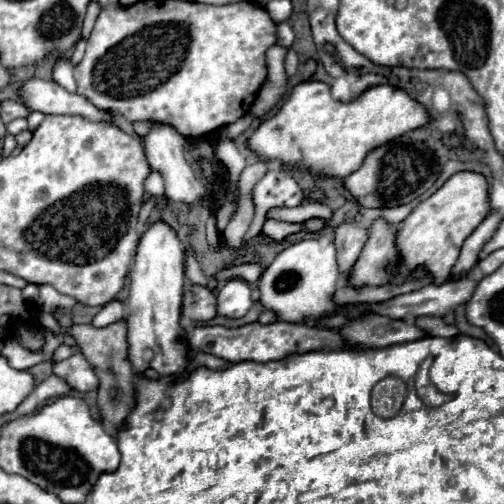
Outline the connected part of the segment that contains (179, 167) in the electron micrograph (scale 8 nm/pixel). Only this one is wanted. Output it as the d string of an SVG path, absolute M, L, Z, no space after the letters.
M152 122L150 132L144 136L146 158L148 158L150 166L164 176L166 196L172 202L192 204L192 202L200 200L208 192L208 188L206 188L206 184L202 180L196 178L196 174L192 172L190 164L186 162L186 158L184 158L184 144L186 144L186 138L180 136L180 132L176 132L176 128L172 128L170 124L164 124L164 122Z

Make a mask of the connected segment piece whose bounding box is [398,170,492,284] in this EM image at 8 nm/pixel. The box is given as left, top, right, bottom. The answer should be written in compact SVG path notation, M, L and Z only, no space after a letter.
M456 172L450 176L442 188L438 188L428 200L420 202L412 214L402 222L398 230L398 252L402 256L400 272L410 274L416 266L426 266L426 270L436 278L436 284L446 282L452 266L458 260L464 240L476 230L476 226L490 214L488 182L484 174L478 172Z

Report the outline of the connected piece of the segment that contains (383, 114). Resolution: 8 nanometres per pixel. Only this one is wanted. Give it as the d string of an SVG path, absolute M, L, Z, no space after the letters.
M302 82L292 90L278 112L258 126L248 148L260 160L280 160L284 164L304 166L318 174L346 178L360 168L370 150L384 146L410 130L426 126L428 122L428 110L402 88L390 84L370 86L358 98L340 102L332 98L328 84Z

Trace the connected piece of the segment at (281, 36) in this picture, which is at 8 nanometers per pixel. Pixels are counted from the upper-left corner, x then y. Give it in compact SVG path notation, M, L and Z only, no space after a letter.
M288 22L278 24L278 44L280 46L292 46L292 42L294 42L294 32L292 32L290 24Z

